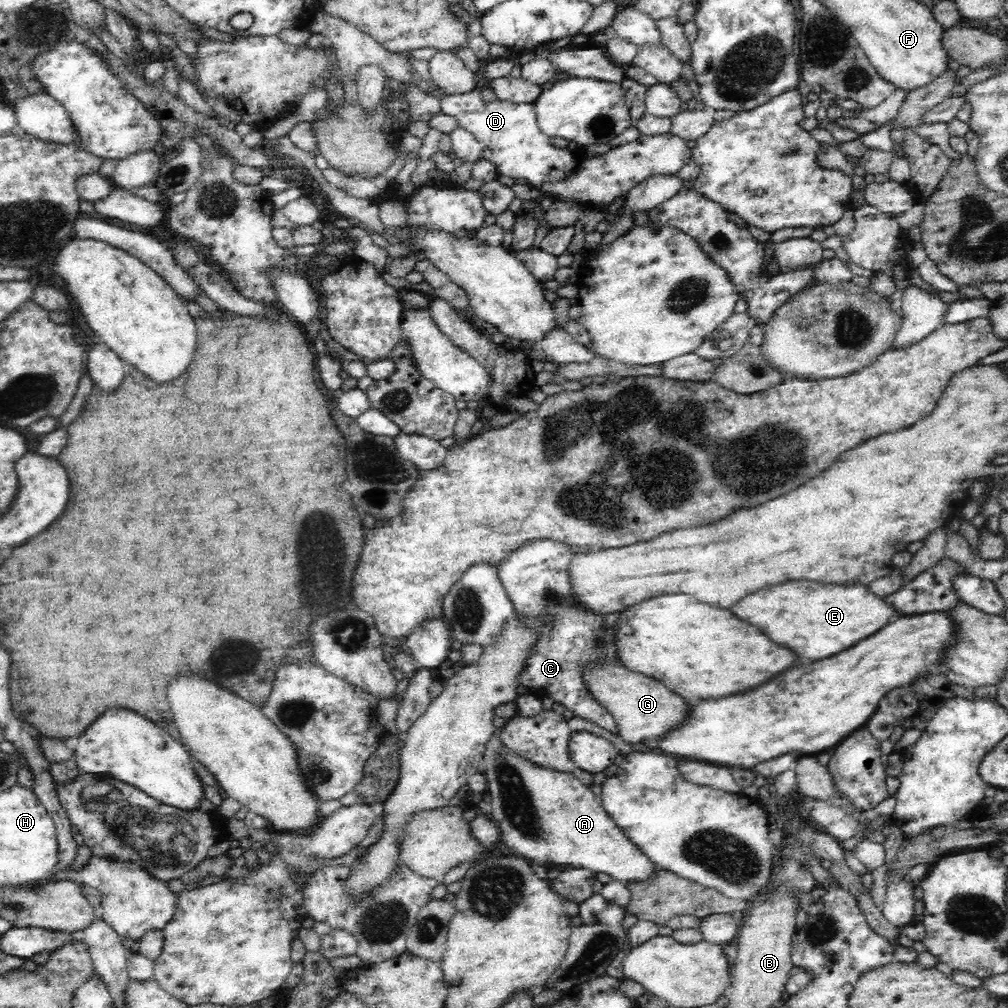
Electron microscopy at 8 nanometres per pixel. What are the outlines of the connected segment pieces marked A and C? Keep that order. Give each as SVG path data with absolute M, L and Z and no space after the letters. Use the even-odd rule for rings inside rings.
M500 730L486 743L481 760L480 772L487 778L486 793L492 796L491 811L488 815L501 829L502 842L516 850L518 856L536 860L538 864L570 864L576 868L588 868L594 872L606 873L612 879L626 882L649 879L656 870L624 833L611 821L604 807L596 801L591 785L583 784L572 771L560 771L540 766L506 746Z
M536 539L520 545L497 564L500 581L513 602L514 610L526 619L526 623L534 624L541 632L528 668L522 672L520 685L526 686L530 694L538 697L550 696L554 702L571 710L574 716L617 734L613 716L588 694L579 675L582 664L599 657L618 660L611 644L612 633L602 624L603 616L578 610L571 602L573 596L570 595L567 571L571 556L570 545L557 540ZM544 623L546 626L543 626Z

